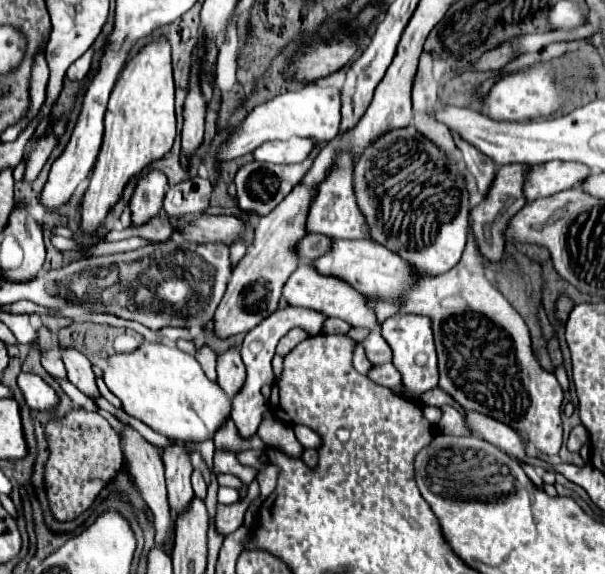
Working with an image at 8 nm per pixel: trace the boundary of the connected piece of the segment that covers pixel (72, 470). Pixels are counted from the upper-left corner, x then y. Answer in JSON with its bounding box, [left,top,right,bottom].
[45,407,121,521]

